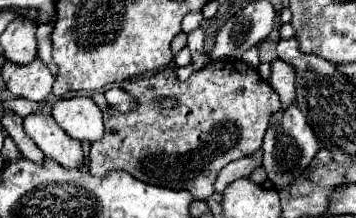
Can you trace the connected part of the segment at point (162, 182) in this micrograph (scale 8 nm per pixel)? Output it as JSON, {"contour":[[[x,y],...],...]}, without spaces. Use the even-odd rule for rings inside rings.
{"contour":[[[220,59],[220,61],[210,61],[204,69],[192,73],[186,81],[178,81],[178,79],[176,79],[176,69],[174,69],[172,65],[168,65],[168,67],[160,69],[158,73],[154,73],[152,77],[140,77],[140,79],[124,81],[124,83],[120,83],[120,89],[124,89],[126,93],[134,95],[136,105],[134,105],[134,109],[130,109],[128,113],[120,113],[116,107],[108,107],[108,117],[104,119],[104,135],[102,135],[102,139],[98,139],[96,143],[92,143],[92,147],[90,147],[90,155],[88,155],[88,159],[90,159],[90,165],[88,165],[90,175],[100,177],[100,175],[106,175],[106,173],[112,171],[112,169],[122,169],[122,171],[130,173],[134,179],[144,181],[144,183],[148,183],[148,185],[168,187],[168,189],[174,189],[174,191],[188,191],[188,193],[192,193],[192,197],[198,199],[198,201],[208,201],[208,199],[214,195],[214,181],[216,181],[216,175],[218,175],[228,163],[232,163],[232,161],[236,161],[236,159],[240,159],[240,157],[248,157],[248,155],[252,155],[252,153],[256,153],[256,151],[260,149],[264,131],[268,129],[268,119],[270,119],[272,113],[276,113],[276,111],[280,109],[280,99],[278,99],[276,91],[270,87],[270,83],[268,83],[266,79],[260,77],[260,73],[258,73],[256,67],[250,67],[250,65],[244,63],[242,59]],[[160,95],[170,95],[170,97],[174,97],[174,99],[176,99],[176,105],[170,107],[170,109],[164,107],[164,105],[158,101]]]}

